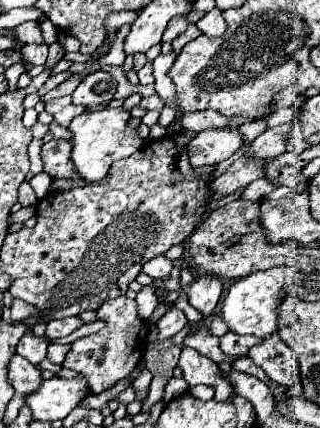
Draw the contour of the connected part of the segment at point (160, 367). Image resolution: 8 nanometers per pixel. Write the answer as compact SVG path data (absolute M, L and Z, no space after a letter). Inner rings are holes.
M172 338L164 340L162 344L150 344L144 352L144 366L152 372L150 394L142 406L142 412L148 412L150 406L164 396L164 386L172 378L172 372L178 364L178 356L182 352L180 344L172 344Z

